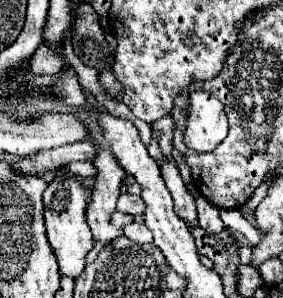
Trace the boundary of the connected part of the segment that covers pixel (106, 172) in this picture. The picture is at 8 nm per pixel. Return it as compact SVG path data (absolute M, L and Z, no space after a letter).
M99 149L95 157L97 181L93 187L91 207L87 207L87 223L93 231L93 241L109 247L117 237L123 235L123 229L113 227L111 215L117 211L117 199L121 195L121 185L127 181L127 173L119 167L111 151Z

